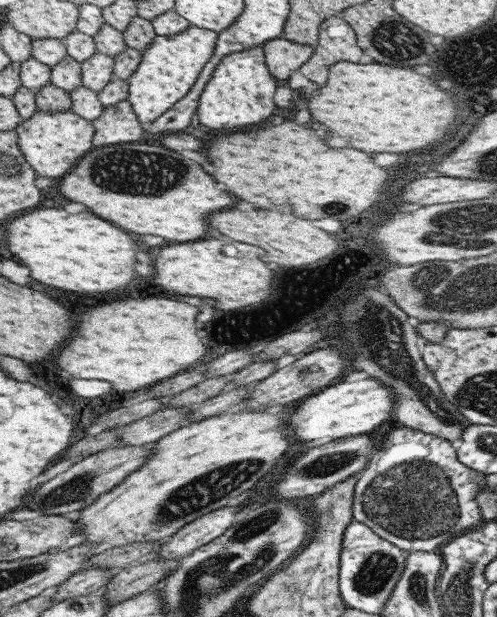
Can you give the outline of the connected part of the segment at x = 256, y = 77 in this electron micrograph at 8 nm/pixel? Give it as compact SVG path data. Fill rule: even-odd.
M260 46L225 55L215 67L212 79L198 98L197 115L202 125L216 131L238 131L264 123L276 109L274 92L280 83L270 75Z

